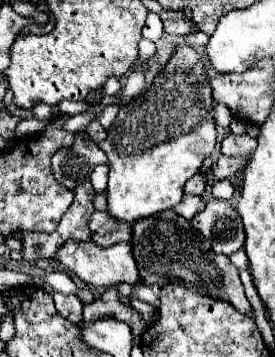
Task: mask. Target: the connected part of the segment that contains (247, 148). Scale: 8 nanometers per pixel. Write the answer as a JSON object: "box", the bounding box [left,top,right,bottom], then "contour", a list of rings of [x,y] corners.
{"box":[221,131,257,157],"contour":[[[231,131],[221,141],[221,153],[223,155],[235,155],[235,157],[251,157],[257,147],[257,141],[249,135],[233,135]]]}

